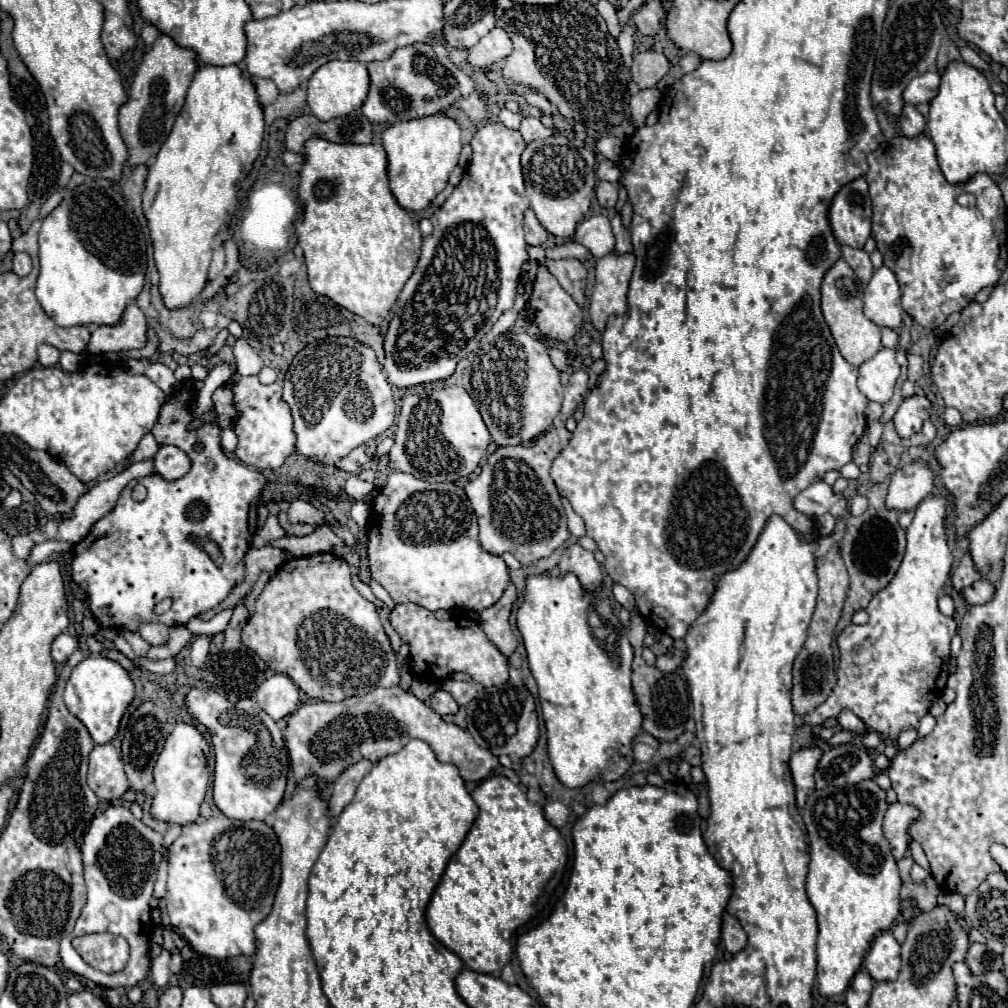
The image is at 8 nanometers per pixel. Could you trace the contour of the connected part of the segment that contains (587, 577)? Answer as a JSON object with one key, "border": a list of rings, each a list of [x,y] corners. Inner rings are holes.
{"border":[[[577,542],[571,544],[563,552],[561,562],[559,562],[559,572],[561,574],[573,572],[587,590],[597,590],[597,588],[601,588],[601,582],[603,582],[601,566],[595,560],[593,552],[581,548]]]}

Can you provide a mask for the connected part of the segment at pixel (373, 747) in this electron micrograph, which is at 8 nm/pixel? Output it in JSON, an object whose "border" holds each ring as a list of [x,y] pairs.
{"border":[[[399,686],[375,688],[369,694],[351,696],[343,702],[305,702],[289,716],[283,738],[295,782],[301,784],[301,780],[313,776],[319,790],[325,790],[347,766],[361,758],[375,764],[379,758],[399,752],[413,738],[427,742],[439,762],[457,766],[465,782],[481,782],[499,766],[499,760],[489,750],[477,746],[467,730],[443,722],[431,706]]]}

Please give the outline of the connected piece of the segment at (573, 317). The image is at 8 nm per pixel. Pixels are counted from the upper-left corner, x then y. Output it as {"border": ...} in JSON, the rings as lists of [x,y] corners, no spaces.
{"border":[[[539,264],[539,270],[533,280],[533,292],[527,302],[527,312],[531,314],[531,322],[539,328],[539,334],[555,340],[555,342],[567,342],[575,334],[579,334],[583,326],[583,310],[575,304],[569,292],[563,290],[563,286],[557,282],[557,278],[547,270],[547,266]]]}

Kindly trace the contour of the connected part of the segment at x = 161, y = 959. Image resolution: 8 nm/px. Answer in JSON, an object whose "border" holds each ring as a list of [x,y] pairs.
{"border":[[[161,950],[161,954],[151,960],[151,980],[159,988],[165,988],[169,984],[169,976],[171,976],[169,960],[171,960],[171,954],[167,950]]]}

